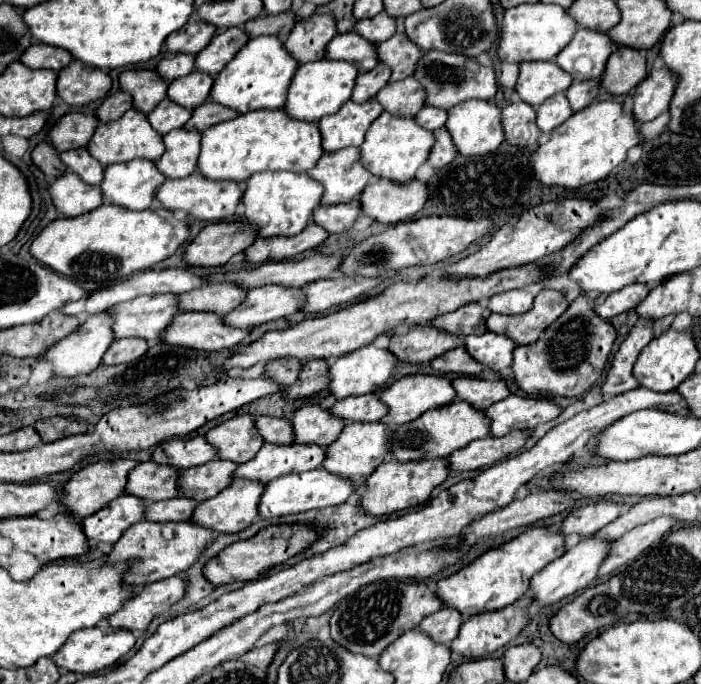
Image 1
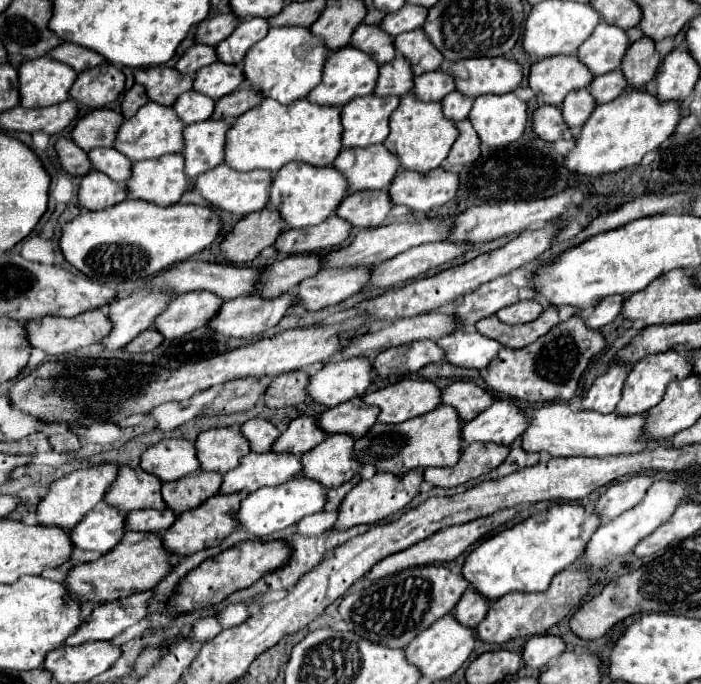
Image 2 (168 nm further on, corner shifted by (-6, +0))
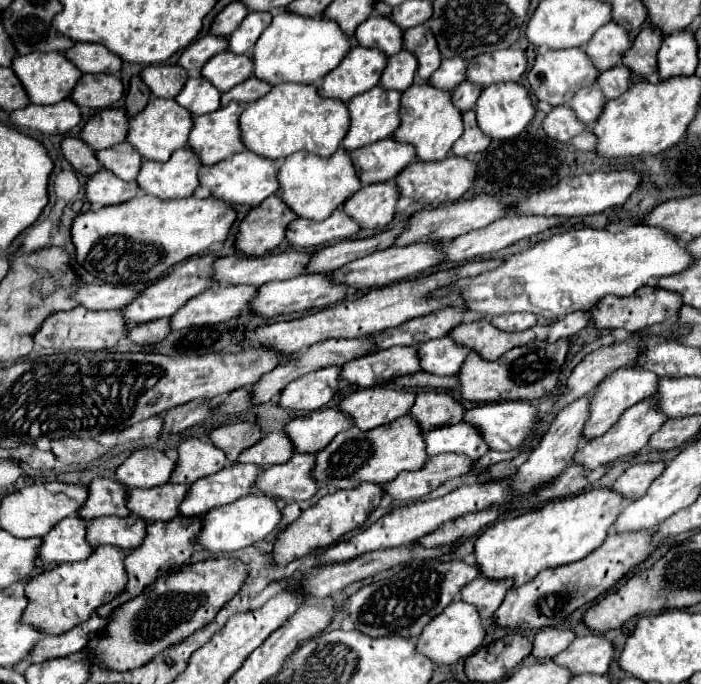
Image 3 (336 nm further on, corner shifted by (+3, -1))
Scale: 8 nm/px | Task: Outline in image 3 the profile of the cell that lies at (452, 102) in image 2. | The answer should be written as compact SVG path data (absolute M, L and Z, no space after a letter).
M463 82L453 90L453 104L457 104L457 108L461 112L465 112L465 108L475 106L475 100L479 98L479 94L481 94L481 88L477 88L469 82Z

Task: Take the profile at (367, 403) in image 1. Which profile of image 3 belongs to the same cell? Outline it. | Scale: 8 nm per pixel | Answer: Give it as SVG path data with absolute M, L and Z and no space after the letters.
M323 408L293 418L285 430L299 452L319 452L321 448L327 448L339 432L349 430L351 426L351 416L345 416L339 408Z

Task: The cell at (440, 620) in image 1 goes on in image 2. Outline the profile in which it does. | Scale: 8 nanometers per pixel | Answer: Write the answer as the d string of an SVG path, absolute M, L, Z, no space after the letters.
M468 587L466 593L462 595L462 599L458 601L458 607L454 607L454 613L458 615L460 623L466 623L470 627L478 627L478 623L486 617L490 603L492 603L490 599L486 599L484 595L478 595L478 591L472 591Z

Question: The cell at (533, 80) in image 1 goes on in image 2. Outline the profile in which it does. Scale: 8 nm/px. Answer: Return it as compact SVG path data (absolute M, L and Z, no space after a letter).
M554 55L536 61L530 69L530 87L547 104L560 106L574 87L588 87L594 75L576 55Z

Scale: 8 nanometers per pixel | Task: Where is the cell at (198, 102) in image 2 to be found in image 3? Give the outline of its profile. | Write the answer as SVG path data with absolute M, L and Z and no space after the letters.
M189 78L183 90L177 94L177 104L187 108L193 116L209 114L219 108L219 92L203 78Z

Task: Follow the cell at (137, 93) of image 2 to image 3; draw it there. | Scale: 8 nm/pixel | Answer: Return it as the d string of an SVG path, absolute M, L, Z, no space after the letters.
M133 76L131 78L131 84L129 84L129 92L125 96L125 110L127 110L127 116L135 116L137 112L141 112L147 102L151 98L151 92L149 88L141 82L139 76Z

